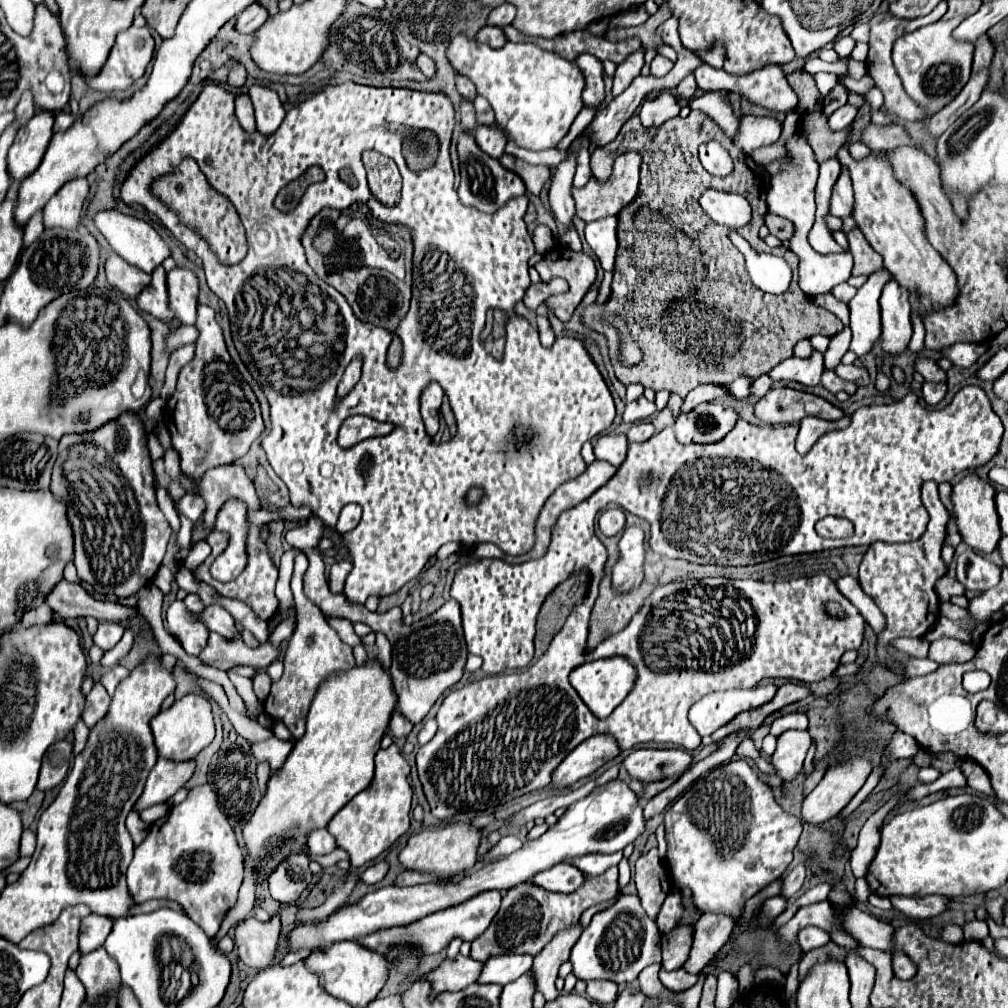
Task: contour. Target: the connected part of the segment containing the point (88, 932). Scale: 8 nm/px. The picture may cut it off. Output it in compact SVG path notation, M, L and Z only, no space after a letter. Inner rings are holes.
M89 914L79 928L79 952L87 954L91 950L97 950L97 946L101 946L109 936L111 926L113 922L109 918L99 914Z

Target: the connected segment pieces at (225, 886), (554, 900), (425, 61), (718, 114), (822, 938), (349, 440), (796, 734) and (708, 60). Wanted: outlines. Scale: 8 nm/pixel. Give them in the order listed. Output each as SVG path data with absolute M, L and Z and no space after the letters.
M205 784L205 786L191 788L187 798L181 804L173 806L163 820L155 822L149 828L145 840L139 846L135 846L135 856L127 870L127 888L133 902L137 904L143 904L147 900L159 900L159 898L175 900L177 904L183 906L185 914L207 932L209 938L215 938L223 916L237 902L237 892L243 882L243 862L245 862L243 848L237 844L233 828L229 826L225 814L219 810L215 792L211 790L211 786Z
M611 866L609 870L605 870L605 874L599 874L597 878L587 878L579 886L579 890L571 894L549 894L547 890L537 890L537 886L529 886L529 882L523 882L503 896L501 908L493 918L491 926L473 940L471 958L485 962L485 958L497 954L537 956L559 930L577 922L587 908L605 902L615 894L617 894L617 866Z
M421 54L421 56L417 58L417 66L419 66L419 70L421 70L427 78L433 78L435 72L437 72L435 62L433 62L429 56L425 56L425 54Z
M707 92L699 98L691 98L689 108L705 112L719 124L719 128L723 130L723 134L729 140L735 138L735 134L739 130L739 116L733 114L733 110L727 102L727 92Z
M807 926L807 928L799 930L799 934L797 934L797 942L799 942L801 952L809 952L813 948L825 946L829 940L831 938L829 938L829 934L825 930L817 930L813 926Z
M351 416L343 422L341 430L339 430L339 446L343 448L351 448L367 438L377 438L377 436L385 436L393 430L393 426L377 422L369 416Z
M787 730L777 738L777 750L771 758L777 776L783 782L795 780L795 776L803 768L803 760L807 756L807 750L811 746L809 732L799 732L799 730Z
M715 42L711 50L695 50L695 56L711 68L723 68L723 62L725 62L725 56L727 56L725 54L725 44Z

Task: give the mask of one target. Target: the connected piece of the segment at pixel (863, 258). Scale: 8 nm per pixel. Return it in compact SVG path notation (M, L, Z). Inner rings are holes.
M851 230L847 232L849 244L851 244L851 254L855 258L855 268L853 268L853 276L869 276L877 270L883 268L883 258L879 252L875 252L871 248L871 244L867 242L867 238L861 234L861 230Z

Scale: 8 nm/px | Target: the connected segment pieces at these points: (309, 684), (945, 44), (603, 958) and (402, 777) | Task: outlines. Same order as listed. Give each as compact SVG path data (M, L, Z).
M297 554L293 578L291 578L291 590L293 590L293 596L295 596L295 612L297 612L297 630L295 630L293 638L289 640L289 648L285 652L285 672L283 672L281 680L271 686L271 692L263 702L267 716L283 722L289 728L289 732L293 734L295 740L299 740L301 734L305 732L307 710L309 710L311 700L317 692L317 686L331 672L349 670L349 668L355 666L351 646L347 646L345 642L339 640L337 632L327 624L327 618L323 616L321 608L305 596L305 592L303 592L305 570L307 570L307 558L303 554Z
M965 16L939 20L935 24L923 26L911 34L901 36L893 46L893 62L895 62L897 74L903 82L905 92L913 100L917 100L917 104L921 104L929 116L933 116L945 104L949 104L969 80L971 62L973 62L973 44L959 42L953 38L953 30L963 20Z
M621 894L611 908L591 918L591 924L573 946L569 962L573 964L571 972L577 980L611 980L617 984L633 982L645 966L661 962L661 934L655 922L645 910L641 910L637 896Z
M397 746L379 750L375 756L375 776L371 784L361 794L357 794L353 802L341 808L327 824L327 830L335 836L337 848L343 848L349 854L353 868L359 868L365 862L375 860L401 834L409 830L411 786L407 782L407 776L409 776L409 764Z

